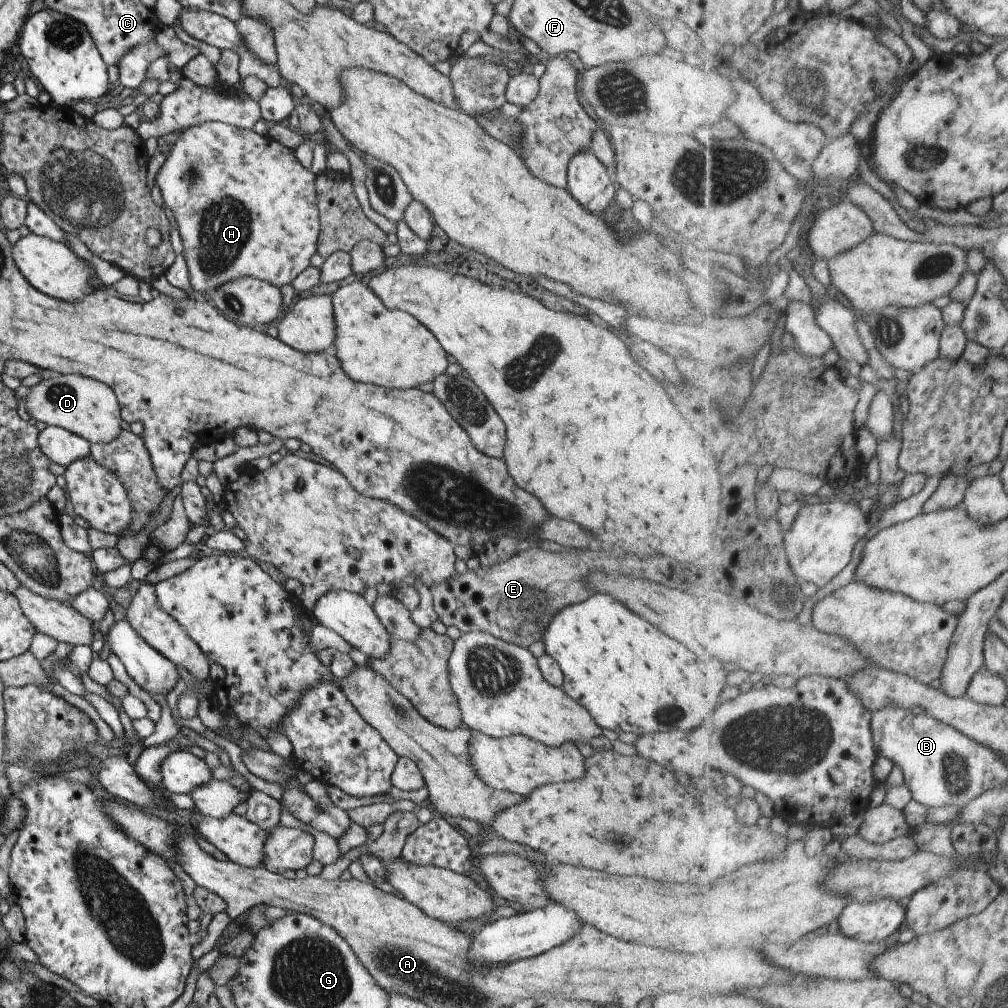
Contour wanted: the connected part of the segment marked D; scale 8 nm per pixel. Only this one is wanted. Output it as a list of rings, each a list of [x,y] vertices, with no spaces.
[[[59,374],[40,380],[25,395],[25,405],[21,410],[35,422],[63,428],[89,444],[111,442],[121,431],[119,424],[122,419],[113,390],[103,382],[93,382],[91,378],[79,374]]]

